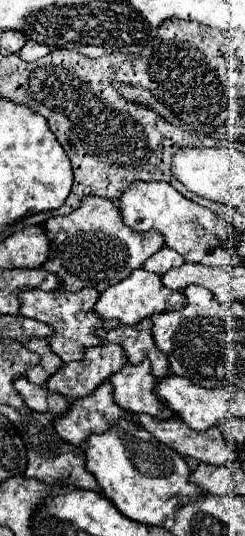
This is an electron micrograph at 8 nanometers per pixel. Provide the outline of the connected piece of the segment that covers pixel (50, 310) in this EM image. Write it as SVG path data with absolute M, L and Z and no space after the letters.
M33 288L33 290L21 290L17 298L21 300L21 308L19 308L21 316L41 320L53 328L53 334L47 336L47 342L51 346L51 352L55 352L63 362L81 360L83 348L101 344L101 340L95 334L95 330L103 326L103 318L99 318L93 312L93 306L99 298L99 292L95 288L83 288L79 292L61 292L61 290L43 292Z

